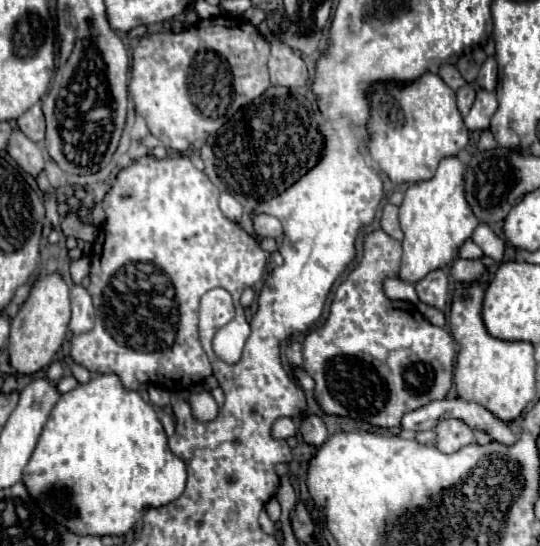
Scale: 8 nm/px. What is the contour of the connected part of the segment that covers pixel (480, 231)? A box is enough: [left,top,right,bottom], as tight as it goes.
[471,223,507,262]

